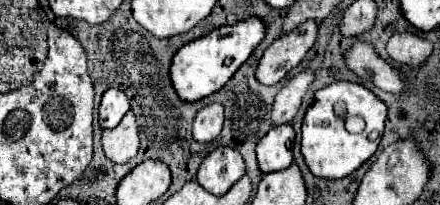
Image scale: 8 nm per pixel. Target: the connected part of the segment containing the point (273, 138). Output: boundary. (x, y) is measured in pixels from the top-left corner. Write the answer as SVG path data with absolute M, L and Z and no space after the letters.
M291 126L285 128L271 128L257 144L257 162L263 174L279 172L289 168L293 162L291 148L293 148L295 132Z

